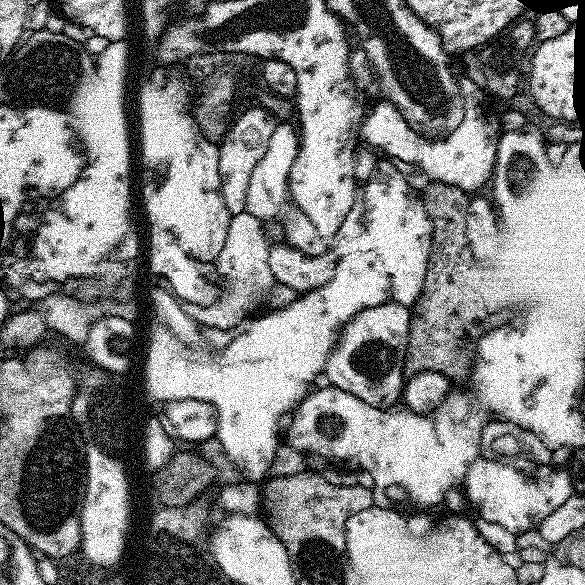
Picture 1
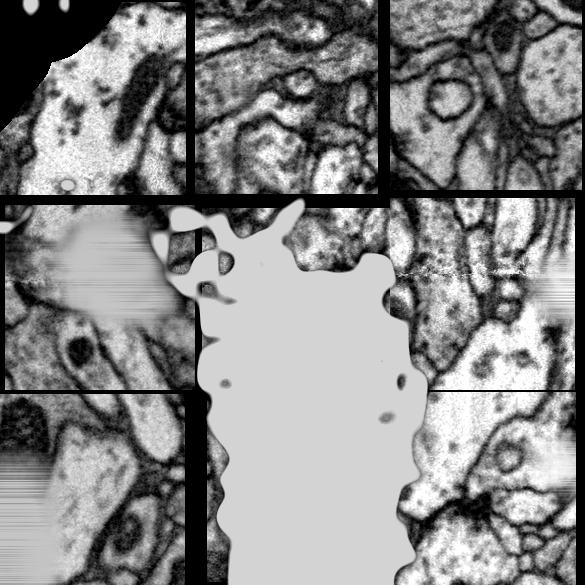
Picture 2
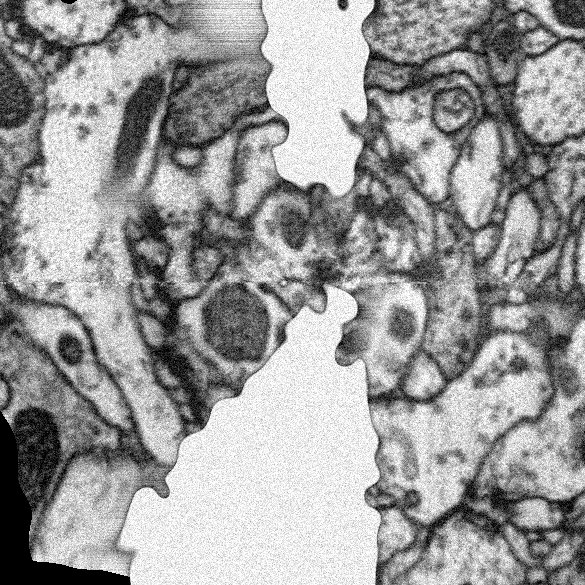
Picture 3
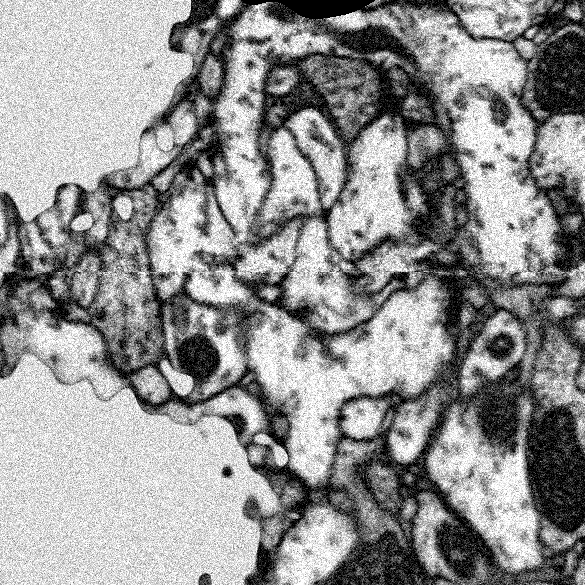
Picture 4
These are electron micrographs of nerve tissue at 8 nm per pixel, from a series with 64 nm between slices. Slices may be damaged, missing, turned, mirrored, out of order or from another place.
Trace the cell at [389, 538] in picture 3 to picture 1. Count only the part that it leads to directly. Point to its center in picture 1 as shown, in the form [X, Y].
[375, 535]

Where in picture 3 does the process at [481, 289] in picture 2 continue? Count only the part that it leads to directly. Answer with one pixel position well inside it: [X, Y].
[485, 239]

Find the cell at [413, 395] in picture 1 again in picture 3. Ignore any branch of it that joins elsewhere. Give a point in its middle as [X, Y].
[424, 380]

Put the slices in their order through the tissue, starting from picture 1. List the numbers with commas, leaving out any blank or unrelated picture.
1, 4, 2, 3

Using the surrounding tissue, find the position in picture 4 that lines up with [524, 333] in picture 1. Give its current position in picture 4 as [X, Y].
[53, 333]

